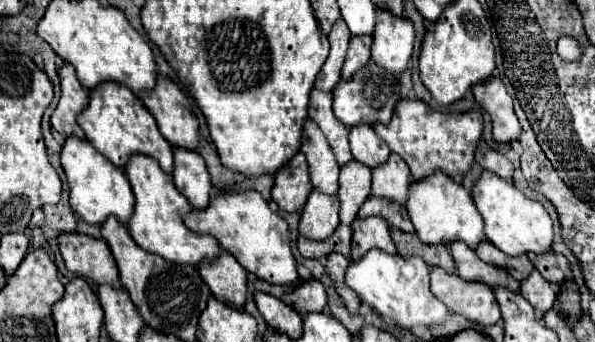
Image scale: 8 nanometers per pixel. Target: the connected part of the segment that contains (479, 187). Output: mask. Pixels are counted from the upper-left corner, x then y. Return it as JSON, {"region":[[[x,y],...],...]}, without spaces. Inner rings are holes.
{"region":[[[484,171],[482,177],[474,183],[472,197],[480,215],[484,217],[484,225],[486,225],[484,231],[486,231],[488,241],[494,243],[500,251],[504,251],[510,257],[552,251],[554,231],[552,231],[550,215],[538,201],[528,199],[512,183],[500,179],[498,175]]]}

